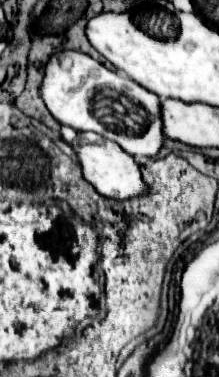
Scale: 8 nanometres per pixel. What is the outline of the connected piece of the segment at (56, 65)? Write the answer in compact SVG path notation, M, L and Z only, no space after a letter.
M76 50L58 52L48 60L42 100L60 124L78 132L96 132L120 144L132 156L156 158L168 140L160 120L160 98L154 92L144 90L132 78L108 70L98 60Z

